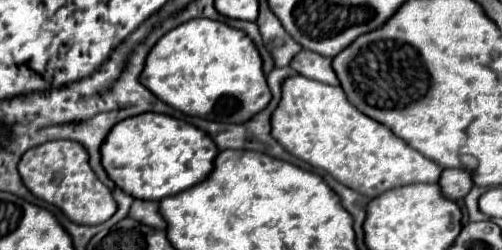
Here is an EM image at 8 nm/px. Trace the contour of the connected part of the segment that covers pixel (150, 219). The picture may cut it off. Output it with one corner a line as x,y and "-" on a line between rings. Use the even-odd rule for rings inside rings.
134,200
132,208
130,208
130,218
142,222
142,224
150,224
152,228
162,228
166,230
166,220
160,214
160,206
158,202
146,202
146,200

